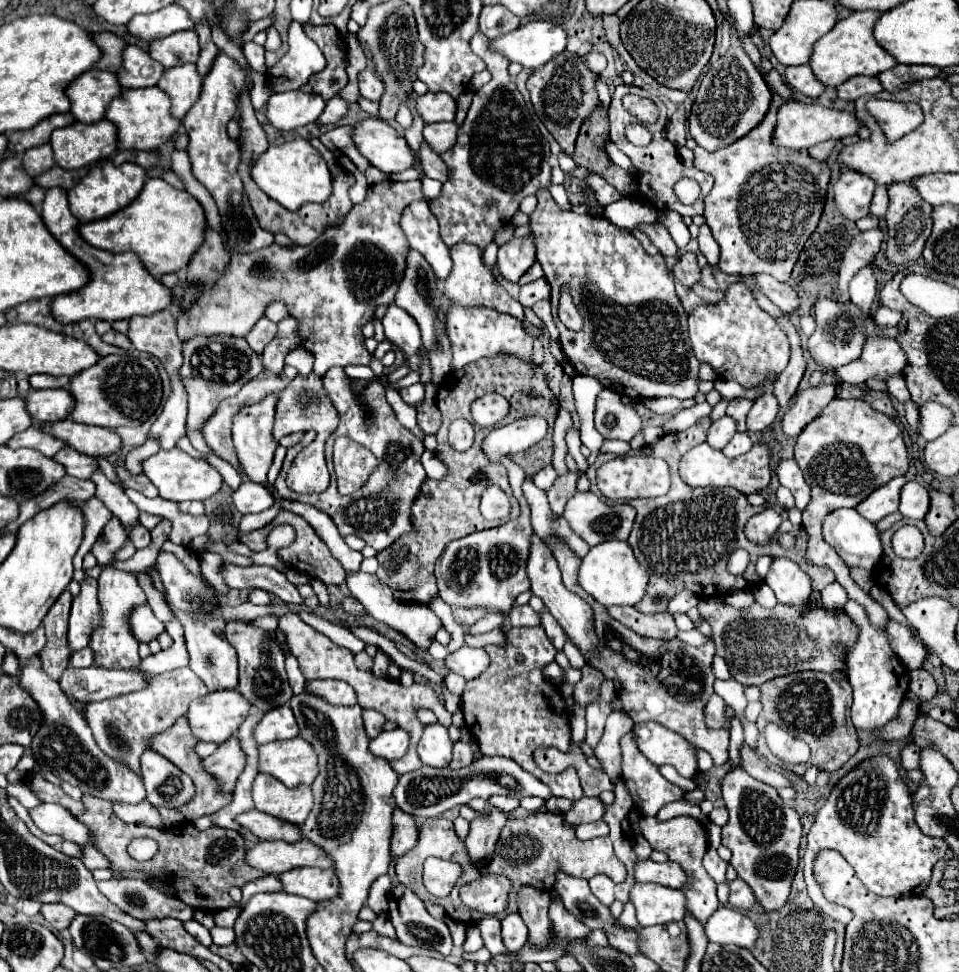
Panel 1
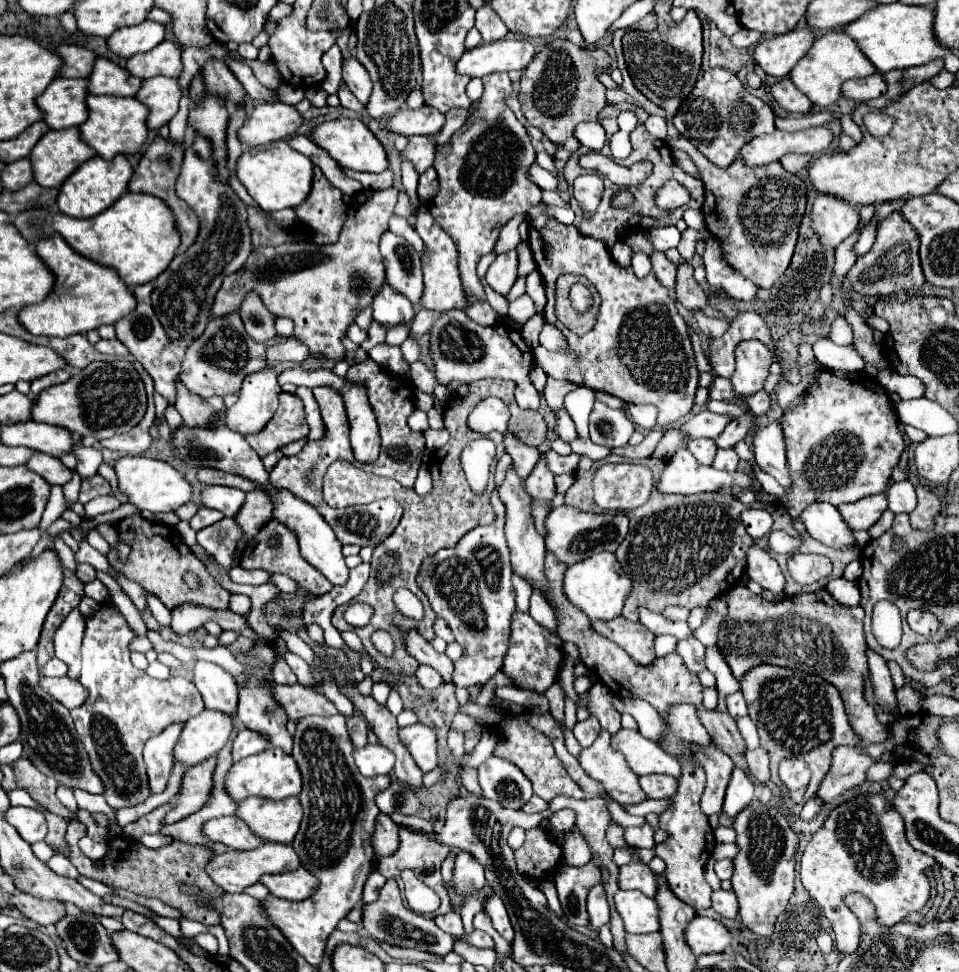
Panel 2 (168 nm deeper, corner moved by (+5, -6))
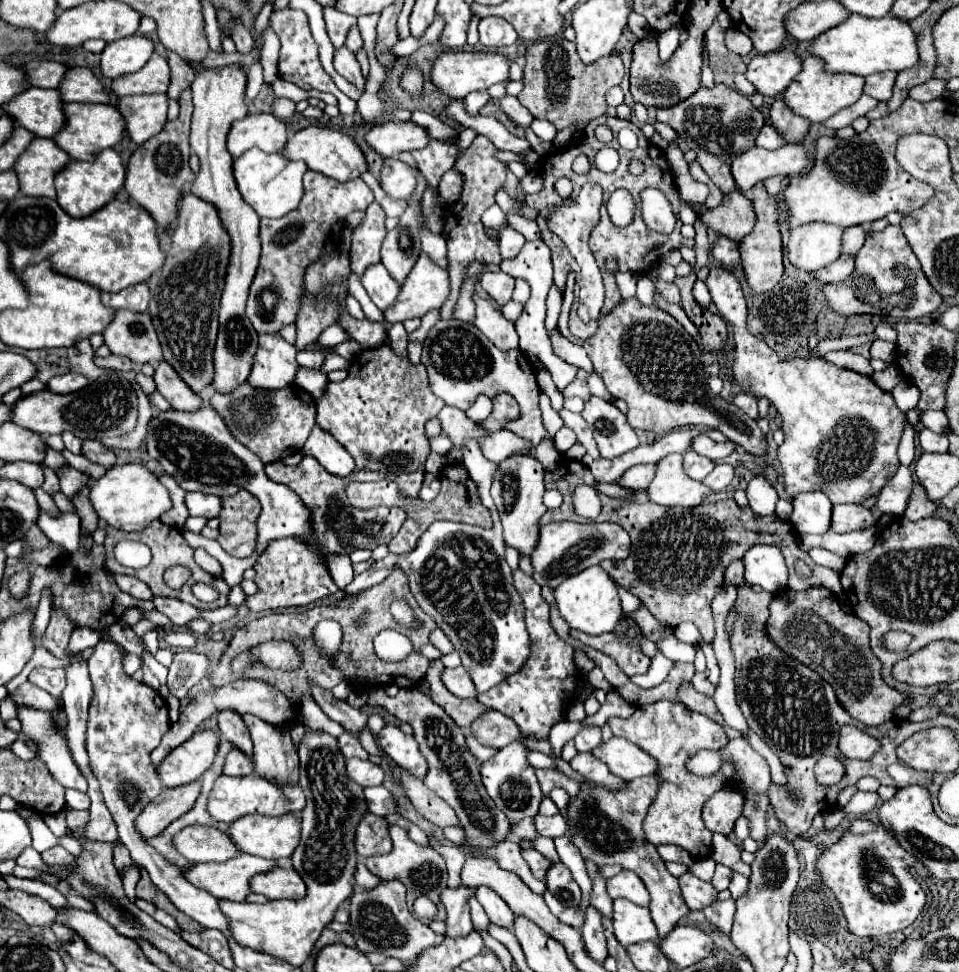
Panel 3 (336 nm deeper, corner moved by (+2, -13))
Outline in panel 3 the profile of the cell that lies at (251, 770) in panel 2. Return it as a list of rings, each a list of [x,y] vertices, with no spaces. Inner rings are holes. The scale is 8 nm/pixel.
[[[221,775],[211,793],[209,793],[209,801],[207,801],[207,811],[215,821],[223,821],[223,823],[233,823],[235,819],[243,817],[243,815],[283,815],[283,813],[299,813],[305,807],[305,795],[303,789],[299,785],[291,787],[287,785],[285,789],[273,785],[271,781],[257,777],[257,775],[247,775],[247,777],[227,777]]]

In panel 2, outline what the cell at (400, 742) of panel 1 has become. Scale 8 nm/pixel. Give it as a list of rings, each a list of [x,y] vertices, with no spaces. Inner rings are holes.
[[[366,744],[364,748],[354,750],[354,760],[364,776],[378,776],[392,772],[396,756],[382,744]]]

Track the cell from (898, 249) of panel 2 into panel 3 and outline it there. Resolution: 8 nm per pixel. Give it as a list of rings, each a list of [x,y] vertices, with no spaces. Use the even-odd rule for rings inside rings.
[[[895,225],[877,233],[867,233],[865,245],[855,257],[855,271],[849,279],[827,283],[821,287],[821,293],[825,295],[831,311],[841,317],[889,315],[893,319],[925,319],[943,303],[943,297],[929,287],[919,259],[907,243],[901,227]]]

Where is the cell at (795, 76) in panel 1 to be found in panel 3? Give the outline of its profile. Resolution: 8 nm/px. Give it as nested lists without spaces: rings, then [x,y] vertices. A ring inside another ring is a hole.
[[[777,99],[771,107],[769,113],[769,123],[771,127],[775,127],[787,143],[801,143],[805,139],[805,135],[809,133],[809,125],[807,119],[795,115],[785,103],[783,99]]]

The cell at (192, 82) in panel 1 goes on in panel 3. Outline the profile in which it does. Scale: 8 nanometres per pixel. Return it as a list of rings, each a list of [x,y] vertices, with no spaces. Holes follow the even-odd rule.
[[[133,95],[119,99],[119,113],[125,119],[127,137],[143,145],[157,135],[167,121],[167,95]]]

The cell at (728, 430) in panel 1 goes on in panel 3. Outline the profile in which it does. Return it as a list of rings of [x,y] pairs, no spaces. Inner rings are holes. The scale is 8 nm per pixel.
[[[687,451],[687,453],[683,455],[683,471],[687,471],[687,475],[689,475],[691,479],[701,481],[705,475],[711,473],[713,467],[715,467],[715,463],[713,463],[711,459],[701,457],[701,455],[693,453],[693,451]]]

